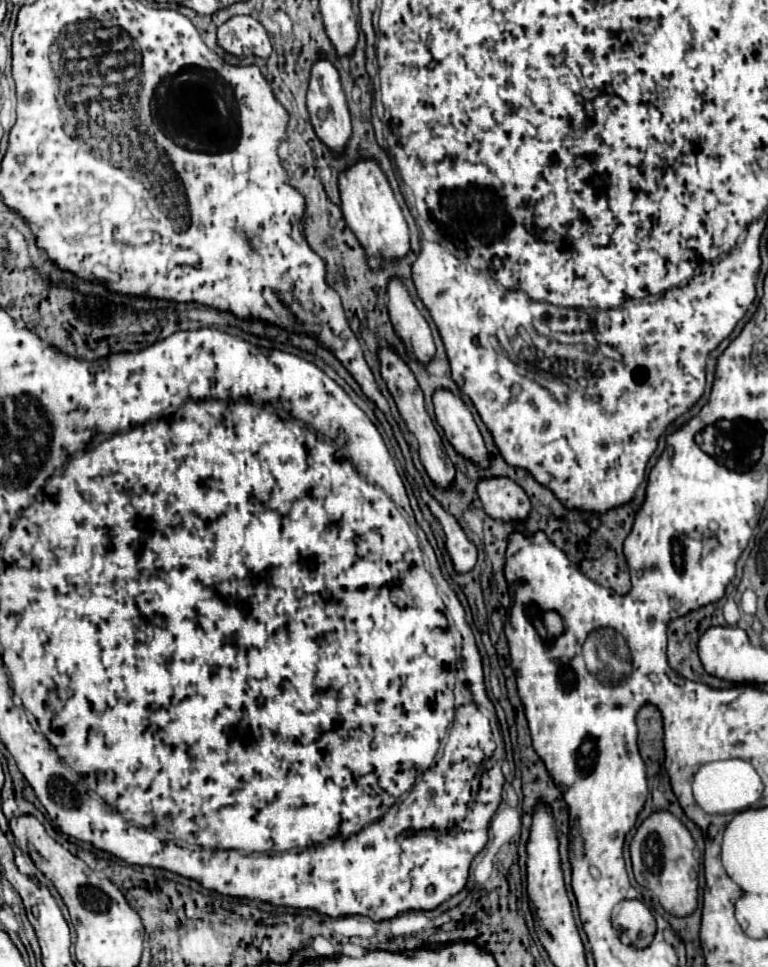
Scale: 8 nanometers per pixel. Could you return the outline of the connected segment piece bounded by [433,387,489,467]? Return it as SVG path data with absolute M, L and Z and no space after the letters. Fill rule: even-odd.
M441 387L433 393L433 405L435 419L443 427L445 437L457 449L457 453L469 457L473 463L481 467L487 467L489 455L483 437L471 415L471 409L463 403L463 399L457 397L453 391Z

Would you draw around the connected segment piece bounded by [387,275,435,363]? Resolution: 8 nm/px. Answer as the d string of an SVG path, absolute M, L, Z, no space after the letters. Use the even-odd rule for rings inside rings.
M397 275L391 277L387 285L387 309L395 333L403 339L411 355L421 363L429 363L435 355L431 329L421 311L415 307L405 283Z

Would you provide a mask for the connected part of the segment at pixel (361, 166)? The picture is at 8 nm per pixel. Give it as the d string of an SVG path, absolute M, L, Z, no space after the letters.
M359 159L357 163L341 171L339 193L343 217L351 227L351 231L355 233L355 237L359 239L359 243L365 247L369 257L381 253L383 259L399 259L409 251L407 223L377 159Z

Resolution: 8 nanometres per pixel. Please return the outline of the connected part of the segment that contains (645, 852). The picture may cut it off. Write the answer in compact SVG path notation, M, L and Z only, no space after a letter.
M669 811L651 813L631 839L629 851L633 861L633 873L639 885L651 889L661 907L677 917L685 917L697 909L697 873L699 863L693 855L695 841L689 829Z

